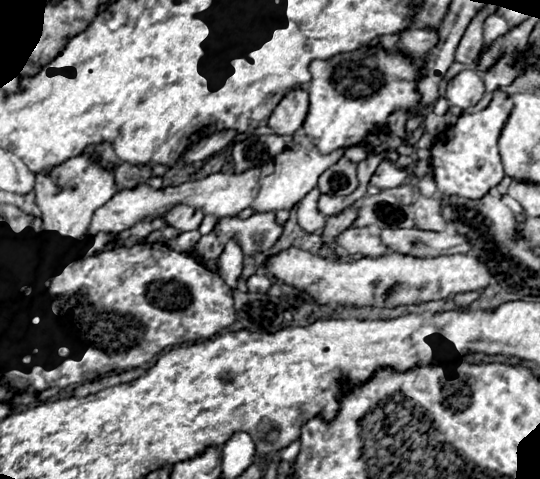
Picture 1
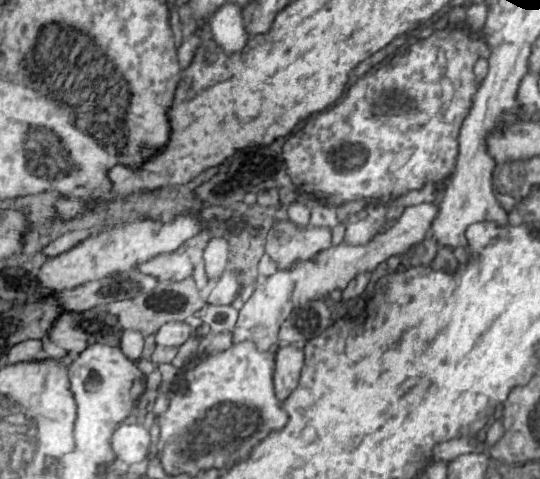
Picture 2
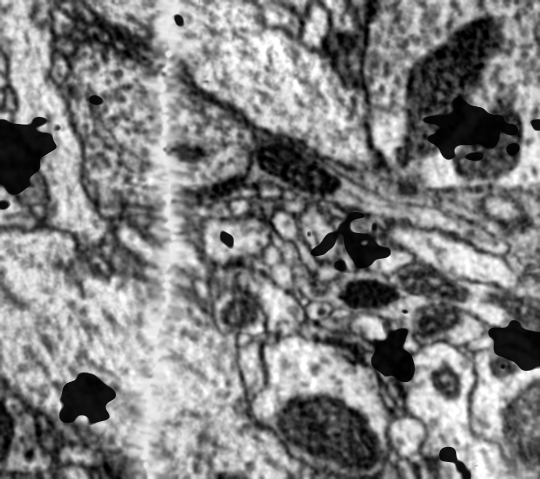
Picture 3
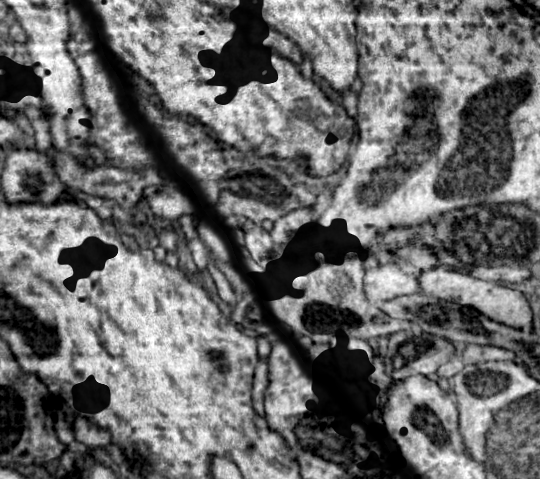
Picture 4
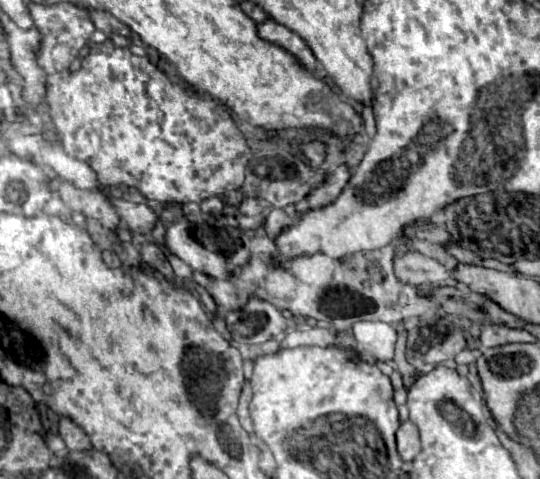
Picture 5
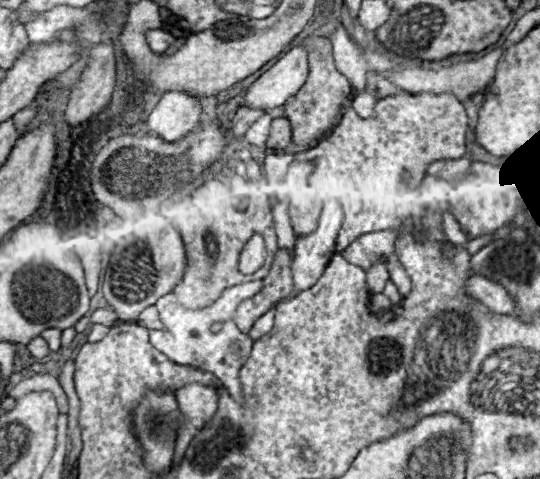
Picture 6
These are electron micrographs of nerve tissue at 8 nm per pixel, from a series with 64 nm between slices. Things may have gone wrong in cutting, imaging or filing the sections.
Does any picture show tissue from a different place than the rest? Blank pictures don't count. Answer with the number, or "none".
6

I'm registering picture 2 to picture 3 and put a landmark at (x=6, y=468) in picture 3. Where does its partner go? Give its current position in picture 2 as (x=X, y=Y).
(x=532, y=460)

